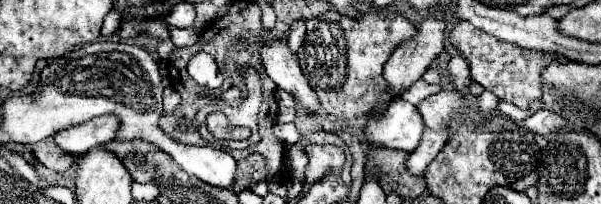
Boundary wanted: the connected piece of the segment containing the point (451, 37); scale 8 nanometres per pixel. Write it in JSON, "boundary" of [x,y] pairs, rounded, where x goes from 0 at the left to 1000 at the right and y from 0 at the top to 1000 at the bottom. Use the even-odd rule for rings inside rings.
{"boundary":[[[760,103],[747,152],[744,152],[744,201],[757,221],[770,279],[780,299],[780,348],[784,387],[827,466],[837,495],[850,495],[869,539],[880,534],[880,505],[887,485],[897,485],[903,456],[903,377],[900,358],[920,309],[947,309],[950,289],[933,270],[933,260],[910,260],[910,250],[887,250],[887,240],[867,240],[850,211],[834,211],[820,191],[817,172],[807,172],[804,152],[790,142],[784,113]]]}

